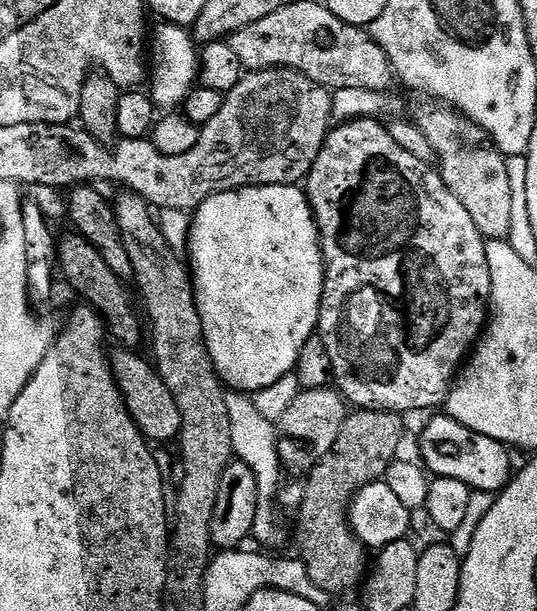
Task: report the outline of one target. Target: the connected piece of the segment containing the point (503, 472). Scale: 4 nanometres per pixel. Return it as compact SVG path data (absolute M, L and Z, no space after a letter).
M447 414L434 417L420 436L419 459L433 477L458 478L458 482L466 482L466 486L478 492L499 494L508 487L514 475L508 452L509 449L494 438L486 438L486 434L462 426Z

